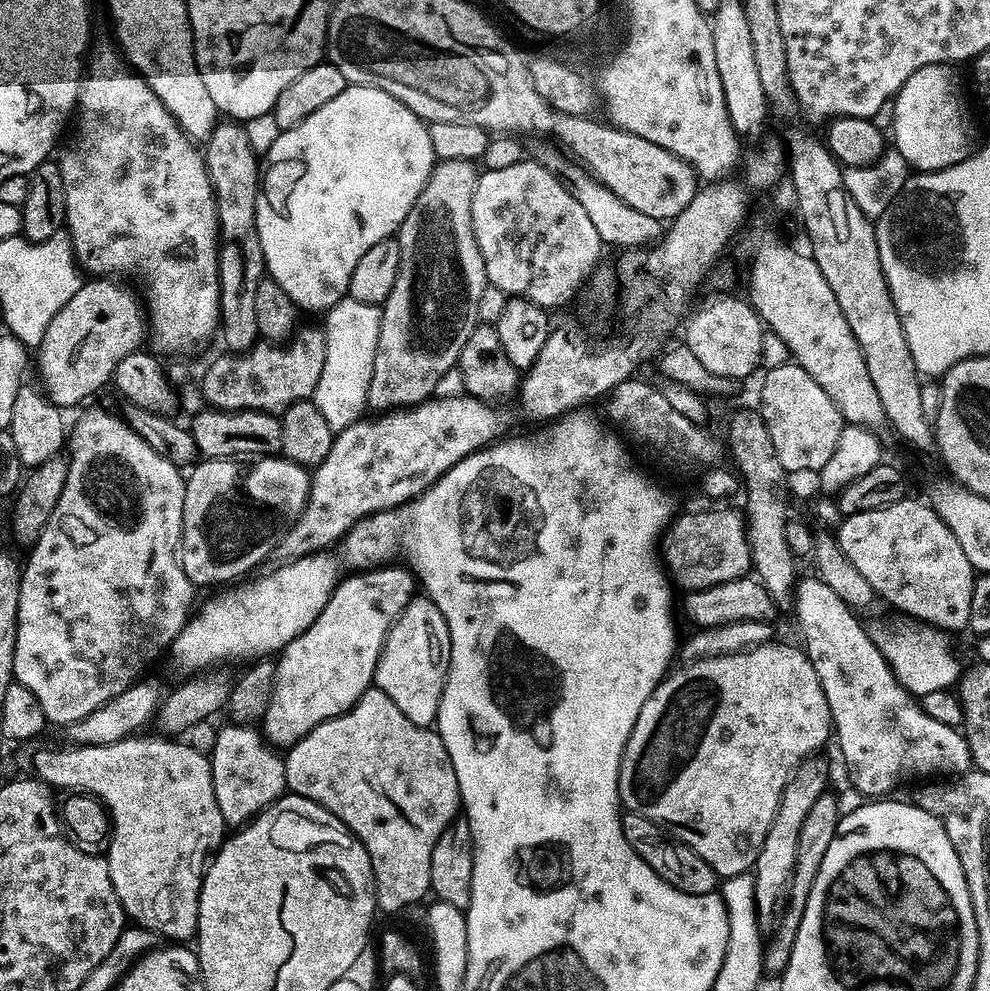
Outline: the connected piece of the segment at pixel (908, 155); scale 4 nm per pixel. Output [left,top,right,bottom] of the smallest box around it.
[891,63,974,172]

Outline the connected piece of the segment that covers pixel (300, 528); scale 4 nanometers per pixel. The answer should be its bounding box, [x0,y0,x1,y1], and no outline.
[275,394,505,562]

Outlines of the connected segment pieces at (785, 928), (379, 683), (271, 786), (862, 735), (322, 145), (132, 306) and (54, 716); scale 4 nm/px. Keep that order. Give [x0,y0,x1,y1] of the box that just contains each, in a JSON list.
[[763,790,842,974],[375,595,450,728],[210,724,288,826],[794,574,973,798],[256,84,437,313],[38,278,146,410],[14,408,194,726]]

